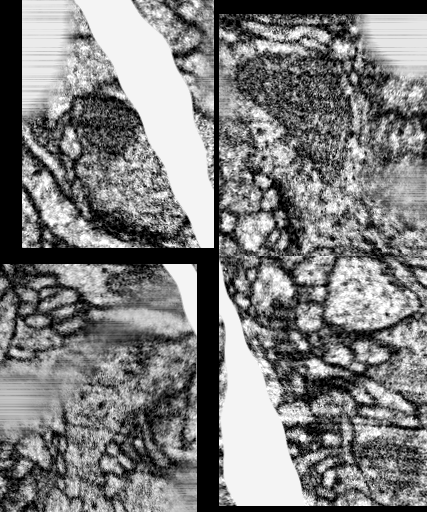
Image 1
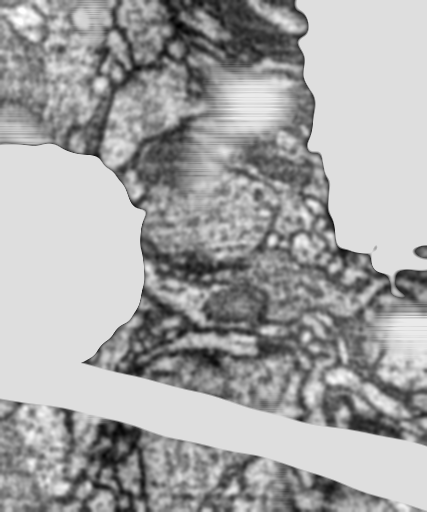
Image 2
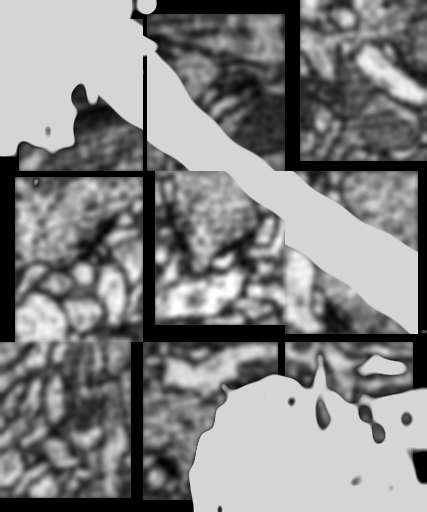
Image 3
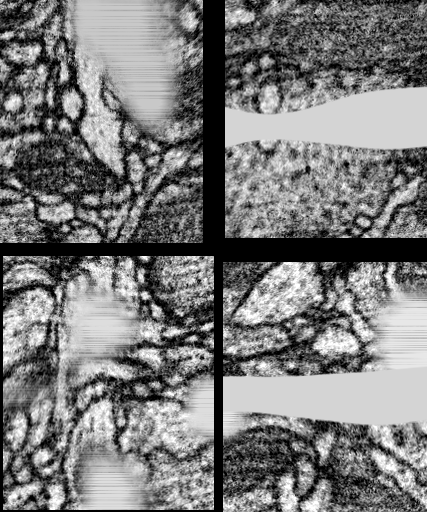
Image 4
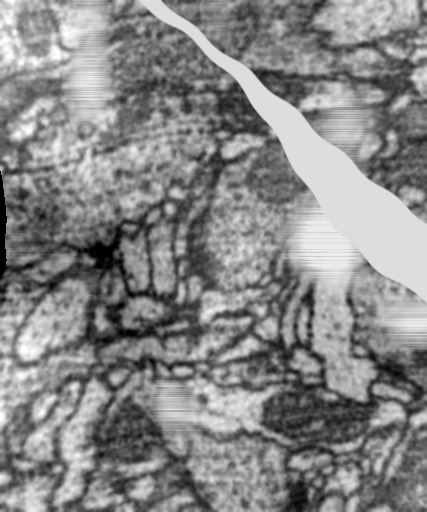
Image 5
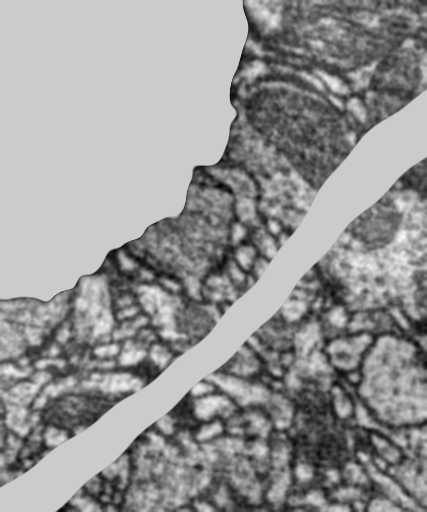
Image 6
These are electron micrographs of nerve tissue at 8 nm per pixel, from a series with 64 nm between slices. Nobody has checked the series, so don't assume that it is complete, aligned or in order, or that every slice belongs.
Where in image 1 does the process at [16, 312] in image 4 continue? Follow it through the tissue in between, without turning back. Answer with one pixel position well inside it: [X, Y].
[369, 299]

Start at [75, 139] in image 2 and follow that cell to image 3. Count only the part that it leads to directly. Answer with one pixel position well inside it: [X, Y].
[388, 127]

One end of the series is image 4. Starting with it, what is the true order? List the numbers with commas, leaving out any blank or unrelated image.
4, 5, 3, 6, 1, 2

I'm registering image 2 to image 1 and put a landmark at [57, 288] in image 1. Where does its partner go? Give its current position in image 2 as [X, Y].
[168, 312]

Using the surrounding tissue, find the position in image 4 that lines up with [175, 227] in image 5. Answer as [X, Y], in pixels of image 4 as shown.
[136, 265]

